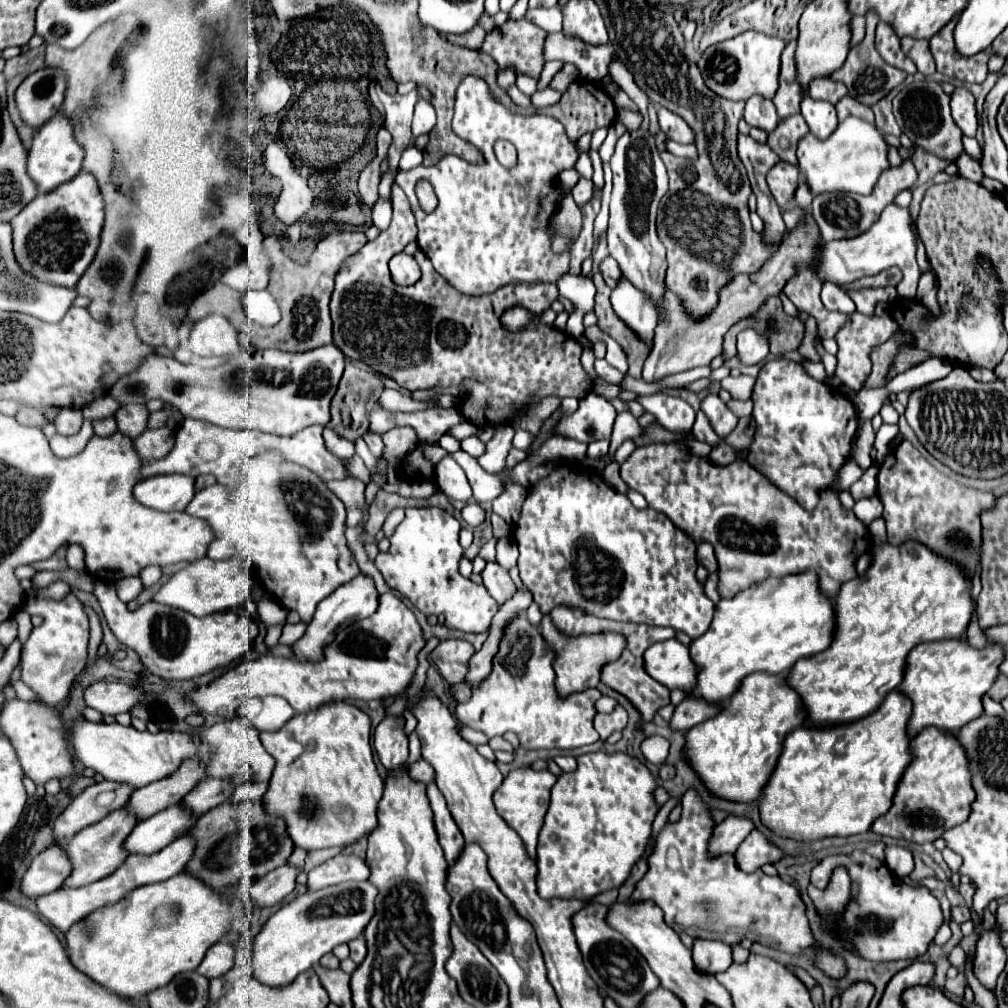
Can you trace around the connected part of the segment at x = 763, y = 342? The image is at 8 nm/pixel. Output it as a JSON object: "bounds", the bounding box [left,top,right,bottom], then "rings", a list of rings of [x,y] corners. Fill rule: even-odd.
{"bounds":[738,327,768,365],"rings":[[[752,327],[738,333],[738,357],[744,365],[756,365],[768,355],[768,339],[766,335],[758,335]]]}

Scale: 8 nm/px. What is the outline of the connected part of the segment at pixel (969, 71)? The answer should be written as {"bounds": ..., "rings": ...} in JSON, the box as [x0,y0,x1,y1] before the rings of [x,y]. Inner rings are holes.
{"bounds":[930,17,988,83],"rings":[[[954,17],[936,37],[930,39],[930,51],[936,59],[936,71],[948,77],[954,77],[958,81],[966,83],[982,83],[984,77],[988,75],[988,51],[982,51],[974,57],[962,57],[954,49],[954,25],[958,17]]]}

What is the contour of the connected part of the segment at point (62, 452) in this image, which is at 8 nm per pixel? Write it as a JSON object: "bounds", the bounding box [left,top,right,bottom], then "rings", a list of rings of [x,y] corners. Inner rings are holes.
{"bounds":[50,419,94,457],"rings":[[[84,419],[84,425],[82,425],[80,433],[76,433],[76,435],[72,435],[72,437],[54,435],[54,437],[50,439],[50,447],[52,447],[54,455],[58,455],[58,457],[72,457],[72,455],[80,453],[80,451],[86,447],[86,443],[90,441],[92,435],[94,435],[92,423],[90,423],[90,419]]]}

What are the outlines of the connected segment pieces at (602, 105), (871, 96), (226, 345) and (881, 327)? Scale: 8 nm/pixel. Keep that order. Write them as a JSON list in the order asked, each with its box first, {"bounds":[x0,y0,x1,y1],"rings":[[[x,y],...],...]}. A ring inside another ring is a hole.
[{"bounds":[542,81,616,141],"rings":[[[592,81],[570,83],[562,99],[554,107],[542,109],[542,113],[558,119],[572,141],[598,127],[610,127],[616,119],[612,97]]]},{"bounds":[830,9,906,107],"rings":[[[870,9],[870,11],[866,13],[866,37],[864,37],[864,41],[862,41],[860,45],[852,47],[850,53],[848,53],[846,63],[844,63],[838,71],[834,71],[834,73],[830,75],[834,81],[842,81],[842,83],[848,87],[848,93],[850,93],[852,97],[856,97],[858,101],[862,101],[864,105],[868,105],[868,107],[872,107],[874,103],[878,103],[882,97],[886,97],[896,85],[900,85],[900,83],[906,79],[906,73],[900,71],[900,69],[896,69],[896,67],[892,67],[892,65],[888,65],[888,63],[878,55],[878,51],[876,51],[876,47],[874,47],[874,29],[876,29],[878,21],[880,21],[880,19],[878,19],[878,13]]]},{"bounds":[188,313,240,357],"rings":[[[214,313],[194,325],[188,347],[194,355],[200,355],[200,357],[232,355],[240,351],[236,335],[238,333],[234,325],[230,325],[226,317]]]},{"bounds":[836,311,896,391],"rings":[[[854,311],[848,315],[850,319],[838,329],[836,333],[836,343],[838,343],[838,365],[836,365],[836,377],[850,389],[854,391],[860,391],[864,381],[868,379],[870,375],[870,369],[872,369],[872,363],[870,363],[870,353],[874,347],[882,345],[884,341],[888,341],[892,337],[892,333],[896,331],[896,323],[886,315],[886,317],[878,317],[878,315],[870,315],[870,317],[864,317],[862,313]]]}]

